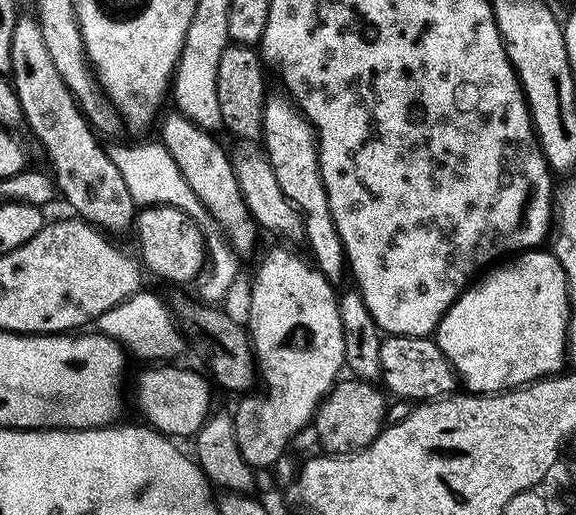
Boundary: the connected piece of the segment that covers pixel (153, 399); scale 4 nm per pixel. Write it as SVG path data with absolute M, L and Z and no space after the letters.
M153 364L150 365L153 366L150 370L145 370L138 376L137 406L146 418L142 419L157 433L173 440L192 439L211 413L211 382L204 373L196 374L193 370L184 370L181 366L173 365L177 364Z

